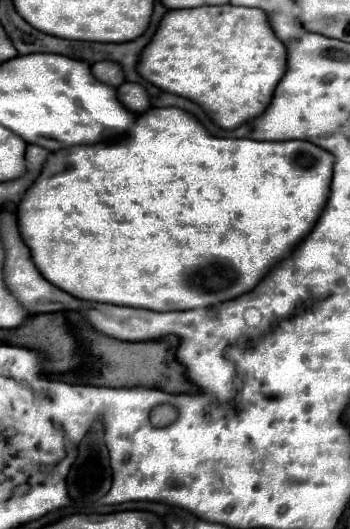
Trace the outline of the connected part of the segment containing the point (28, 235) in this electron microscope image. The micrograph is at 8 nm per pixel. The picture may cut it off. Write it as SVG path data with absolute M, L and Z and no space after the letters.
M150 107L148 111L136 117L134 127L118 143L80 145L50 153L36 183L28 187L24 199L20 199L18 203L20 235L24 235L24 243L28 243L28 249L32 251L32 261L36 263L36 267L40 267L40 273L50 283L56 283L62 291L68 291L78 299L142 307L150 311L188 311L198 307L210 307L252 291L262 281L262 277L276 263L286 259L292 253L292 249L310 233L328 199L332 181L332 161L334 159L328 151L308 141L270 143L254 139L212 137L190 113L178 107Z

